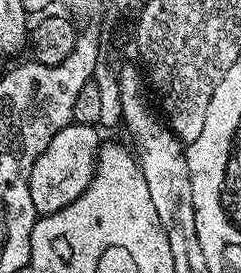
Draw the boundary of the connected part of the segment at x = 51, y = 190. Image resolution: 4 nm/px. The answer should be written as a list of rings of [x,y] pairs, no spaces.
[[[78,122],[69,123],[52,141],[48,141],[48,149],[36,157],[36,165],[32,165],[32,173],[28,177],[28,193],[32,193],[32,205],[35,216],[60,213],[64,205],[72,205],[94,176],[94,170],[98,164],[98,139],[99,128],[92,124]]]

